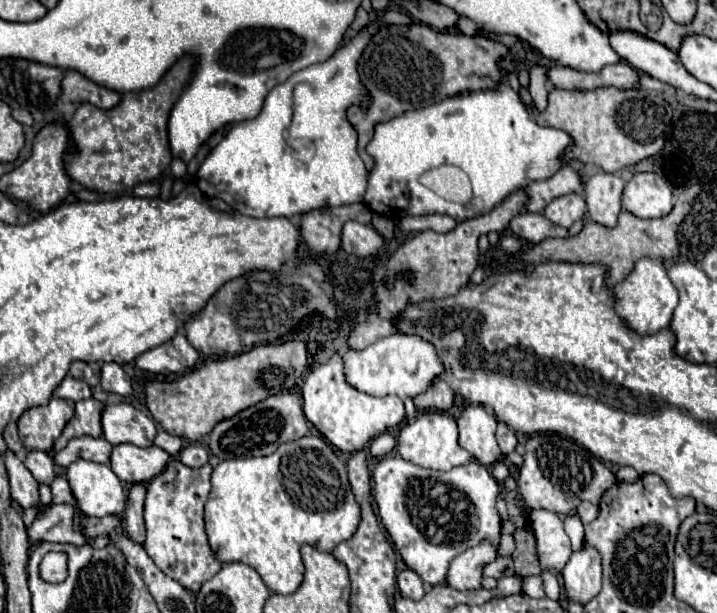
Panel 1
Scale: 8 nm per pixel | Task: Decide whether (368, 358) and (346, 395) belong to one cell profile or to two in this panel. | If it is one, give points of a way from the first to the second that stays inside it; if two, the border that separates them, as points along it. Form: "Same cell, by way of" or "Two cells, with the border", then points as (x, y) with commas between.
Two cells, with the border (339, 353), (342, 357), (346, 382), (352, 388), (372, 396), (396, 395), (403, 399)

